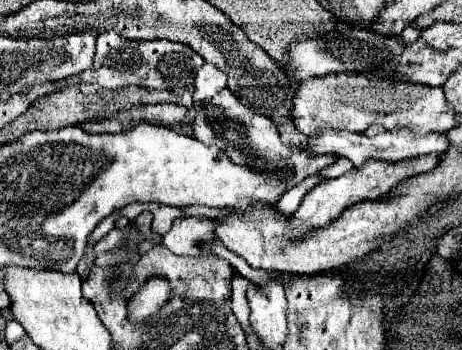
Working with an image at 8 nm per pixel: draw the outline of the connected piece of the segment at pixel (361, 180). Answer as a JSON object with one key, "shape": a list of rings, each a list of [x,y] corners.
{"shape":[[[421,155],[421,157],[413,157],[413,159],[403,159],[403,161],[395,161],[395,163],[387,163],[387,161],[377,161],[377,159],[369,159],[367,163],[363,163],[361,167],[351,169],[349,173],[337,177],[337,179],[329,179],[319,183],[315,189],[311,189],[305,197],[303,203],[299,205],[299,209],[295,211],[291,225],[289,225],[289,233],[287,239],[299,239],[303,233],[313,231],[317,227],[325,227],[329,221],[333,221],[335,217],[339,217],[347,207],[359,203],[359,201],[381,201],[387,199],[393,189],[397,189],[403,181],[433,171],[439,163],[441,155]]]}

